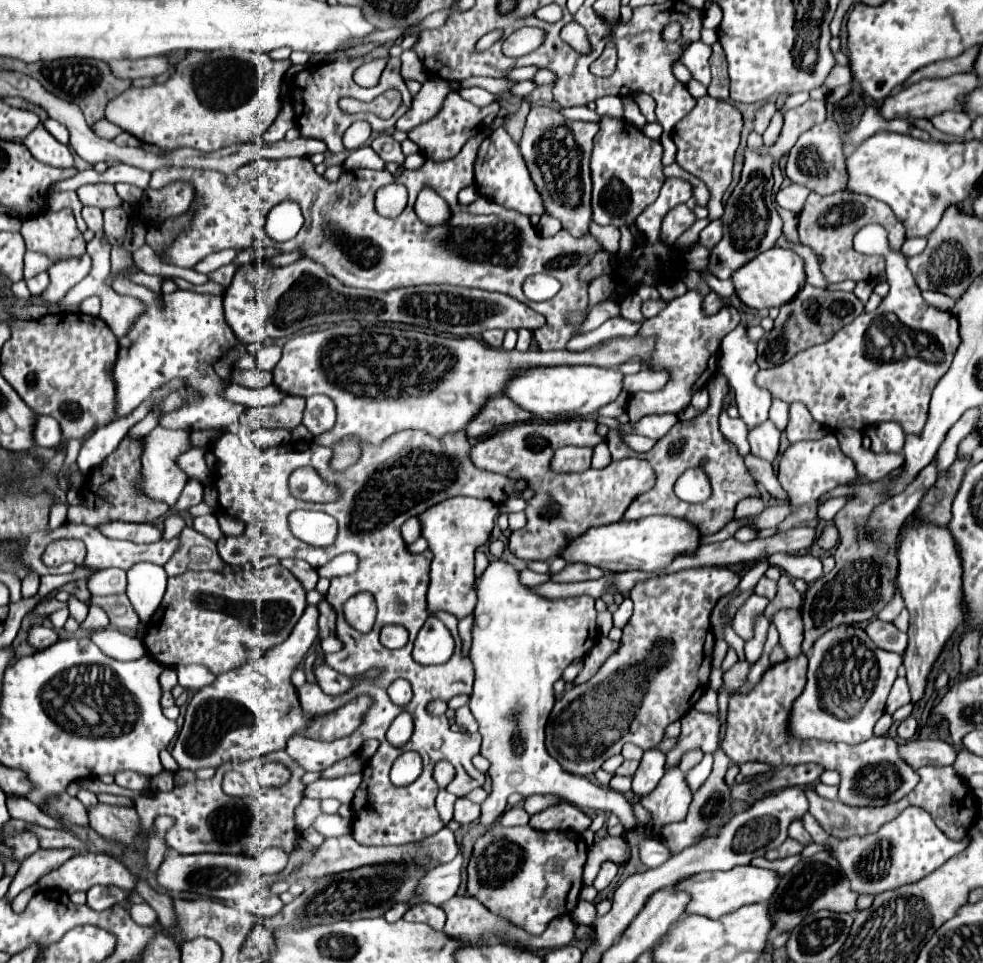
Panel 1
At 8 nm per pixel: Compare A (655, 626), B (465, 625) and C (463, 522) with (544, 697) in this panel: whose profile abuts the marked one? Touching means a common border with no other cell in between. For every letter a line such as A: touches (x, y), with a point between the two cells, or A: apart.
A: touches (553, 756)
B: touches (471, 633)
C: touches (475, 595)

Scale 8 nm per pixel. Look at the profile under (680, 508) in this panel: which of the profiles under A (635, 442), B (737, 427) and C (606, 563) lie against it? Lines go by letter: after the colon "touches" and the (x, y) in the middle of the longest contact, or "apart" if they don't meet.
A: touches (648, 450)
B: touches (722, 431)
C: touches (670, 516)

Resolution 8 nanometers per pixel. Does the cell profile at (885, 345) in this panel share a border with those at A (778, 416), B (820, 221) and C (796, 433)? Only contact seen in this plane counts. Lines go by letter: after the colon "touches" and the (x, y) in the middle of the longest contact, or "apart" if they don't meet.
A: touches (781, 399)
B: touches (875, 253)
C: touches (810, 414)

